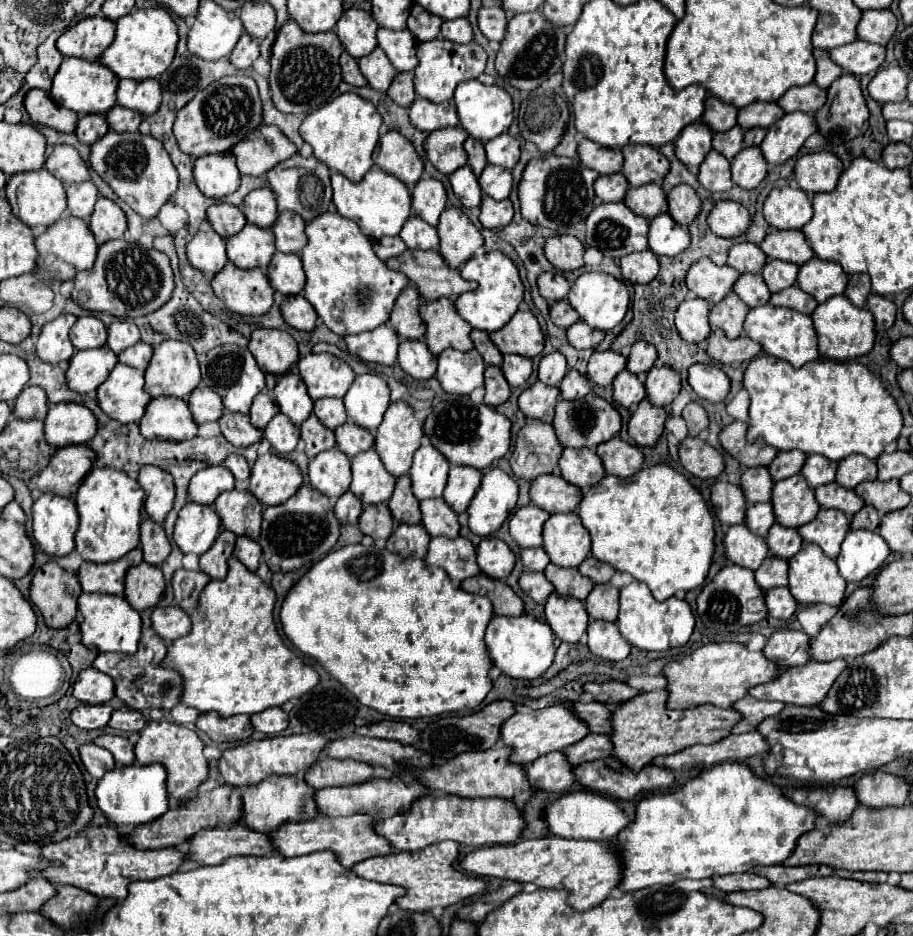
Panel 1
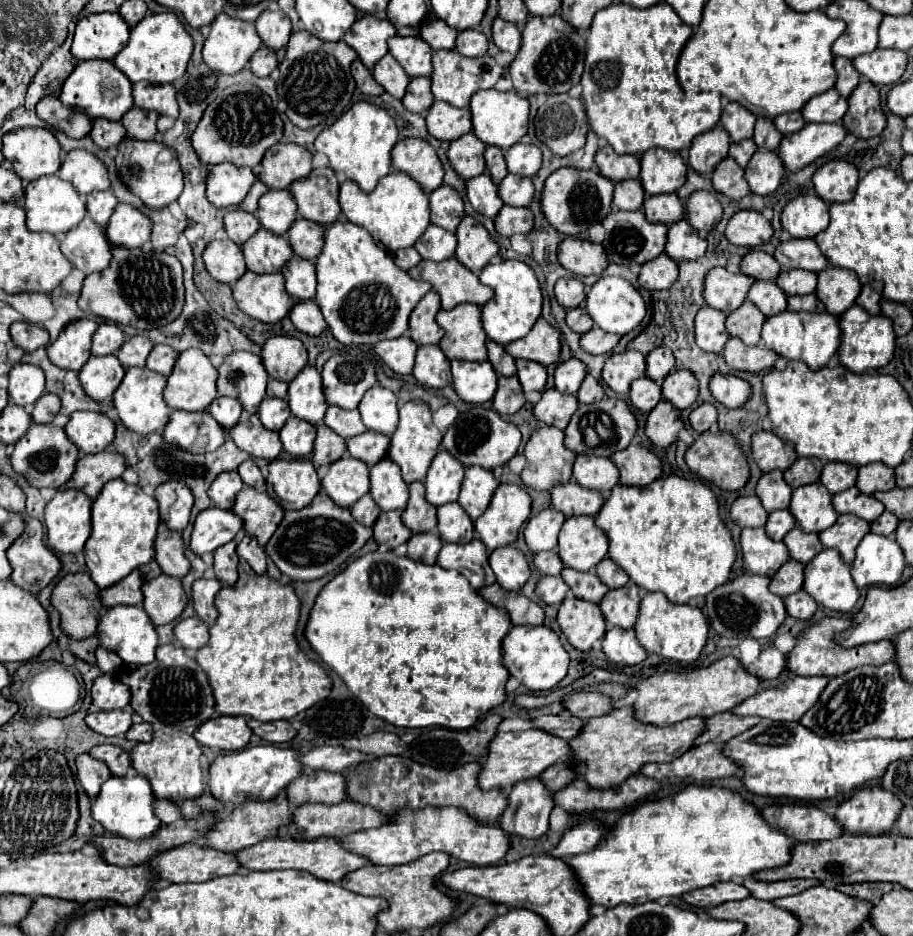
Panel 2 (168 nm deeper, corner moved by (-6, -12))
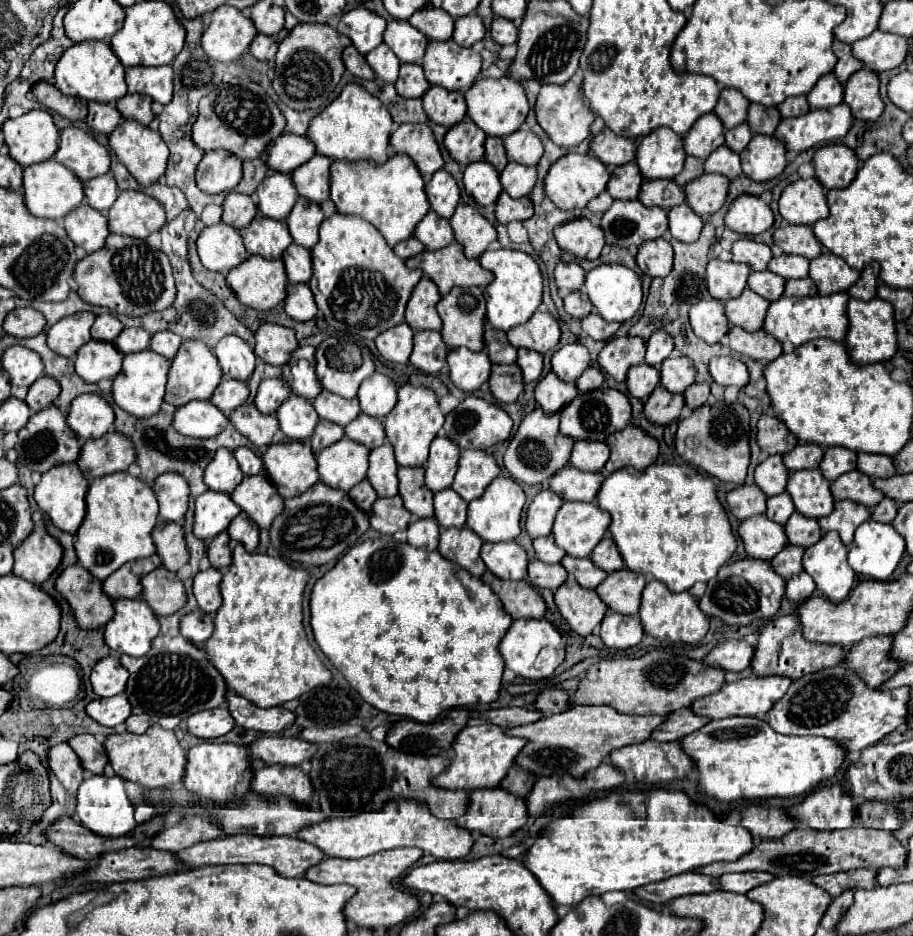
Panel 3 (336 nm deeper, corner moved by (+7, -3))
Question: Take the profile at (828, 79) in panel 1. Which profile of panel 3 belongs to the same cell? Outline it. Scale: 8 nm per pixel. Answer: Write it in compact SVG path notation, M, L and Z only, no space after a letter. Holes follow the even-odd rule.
M834 40L832 48L834 48L834 54L836 54L836 58L838 58L838 62L836 62L836 66L834 66L832 72L834 72L834 76L838 76L838 80L840 80L842 84L846 84L846 80L848 80L856 70L860 70L862 64L860 64L860 60L856 60L856 58L852 56L848 44Z

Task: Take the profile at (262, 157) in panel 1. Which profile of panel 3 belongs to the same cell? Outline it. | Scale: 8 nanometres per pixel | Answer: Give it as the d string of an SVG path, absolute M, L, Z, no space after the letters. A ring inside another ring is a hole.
M282 134L274 144L266 150L266 166L272 172L286 172L290 174L294 168L302 166L314 156L316 148L306 136L296 134Z

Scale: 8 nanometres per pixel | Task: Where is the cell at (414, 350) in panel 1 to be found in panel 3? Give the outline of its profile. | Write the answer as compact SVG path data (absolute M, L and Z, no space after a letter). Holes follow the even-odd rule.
M416 332L414 334L414 348L410 354L410 364L424 374L438 374L446 366L448 348L442 342L440 332Z

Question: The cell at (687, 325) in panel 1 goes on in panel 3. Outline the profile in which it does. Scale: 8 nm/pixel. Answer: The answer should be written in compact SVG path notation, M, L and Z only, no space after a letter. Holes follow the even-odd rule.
M706 298L690 308L690 324L694 334L706 344L720 342L728 332L728 320L724 316L724 304Z

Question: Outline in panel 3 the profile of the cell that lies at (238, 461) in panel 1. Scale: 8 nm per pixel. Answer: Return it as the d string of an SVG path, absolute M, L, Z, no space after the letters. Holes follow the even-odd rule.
M236 448L234 458L240 466L240 470L250 476L250 474L260 474L262 472L262 458L252 450L252 448Z

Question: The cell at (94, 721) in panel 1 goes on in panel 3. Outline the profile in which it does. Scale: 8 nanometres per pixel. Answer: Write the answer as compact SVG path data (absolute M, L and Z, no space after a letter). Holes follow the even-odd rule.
M116 694L112 698L96 698L86 704L86 714L102 726L114 728L130 716L130 704L124 694Z

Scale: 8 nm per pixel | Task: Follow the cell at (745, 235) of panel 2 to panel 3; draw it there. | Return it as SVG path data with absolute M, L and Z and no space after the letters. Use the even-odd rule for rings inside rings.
M742 194L728 204L728 212L724 216L726 226L742 236L756 236L768 230L774 222L772 210L760 198Z

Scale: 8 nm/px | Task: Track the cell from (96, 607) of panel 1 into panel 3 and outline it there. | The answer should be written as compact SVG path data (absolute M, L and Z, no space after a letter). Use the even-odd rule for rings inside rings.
M118 598L114 600L114 616L104 626L104 642L110 650L128 656L144 656L158 632L158 616L144 600Z

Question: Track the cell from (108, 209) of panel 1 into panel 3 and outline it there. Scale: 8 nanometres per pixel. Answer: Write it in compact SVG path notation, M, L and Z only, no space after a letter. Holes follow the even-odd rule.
M138 190L120 192L108 210L108 228L130 238L148 238L164 226L164 208L154 198Z

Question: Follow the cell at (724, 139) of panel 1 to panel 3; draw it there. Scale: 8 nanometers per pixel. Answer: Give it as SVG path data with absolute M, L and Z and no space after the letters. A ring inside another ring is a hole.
M744 122L744 124L740 124L740 126L736 126L736 128L732 128L732 130L726 130L724 132L724 136L726 136L726 146L728 148L732 148L734 152L742 152L744 148L746 148L746 144L750 142L750 138L752 138L752 132L750 132L750 128L748 128L748 124Z

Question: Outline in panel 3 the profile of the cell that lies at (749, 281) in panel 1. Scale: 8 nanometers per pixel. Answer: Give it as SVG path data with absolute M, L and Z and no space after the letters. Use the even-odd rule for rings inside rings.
M768 270L752 272L748 276L748 288L754 290L756 294L760 294L762 298L770 300L770 302L774 302L774 300L778 300L782 296L784 284L786 284L784 278L780 278L778 274L772 274Z

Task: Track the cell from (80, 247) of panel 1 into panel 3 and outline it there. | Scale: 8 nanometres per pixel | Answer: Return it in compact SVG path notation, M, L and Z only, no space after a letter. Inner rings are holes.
M80 204L68 216L64 216L64 228L76 246L84 248L86 254L96 252L104 246L108 232L108 220L102 212L96 212L88 204Z

